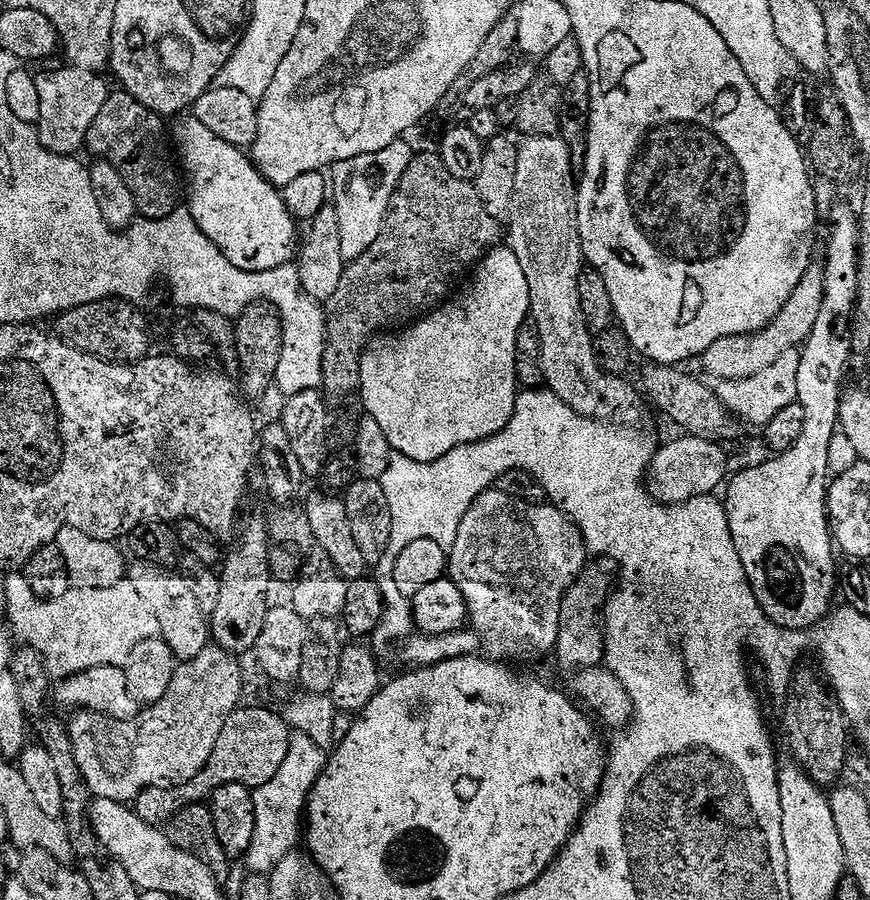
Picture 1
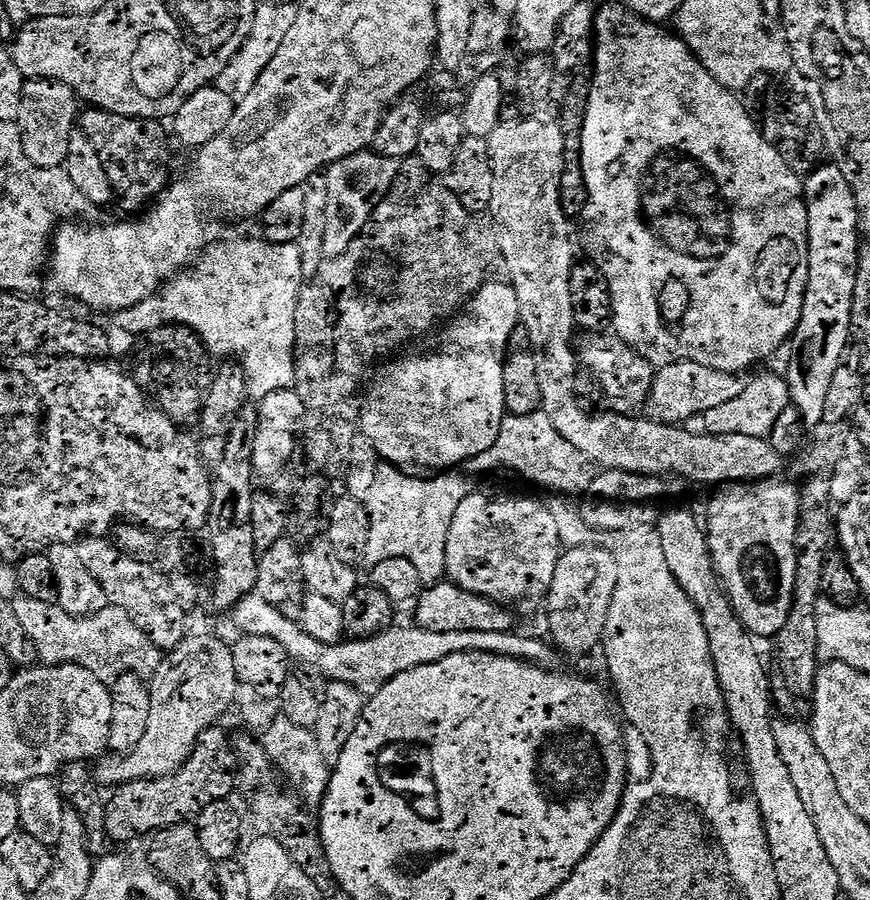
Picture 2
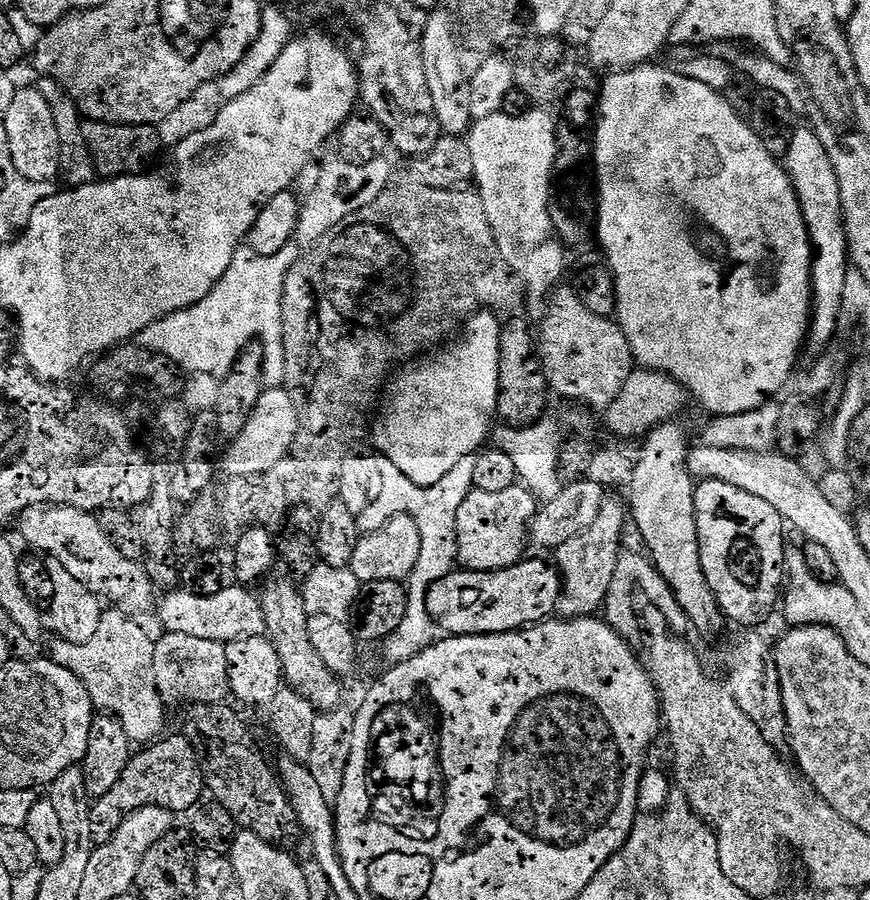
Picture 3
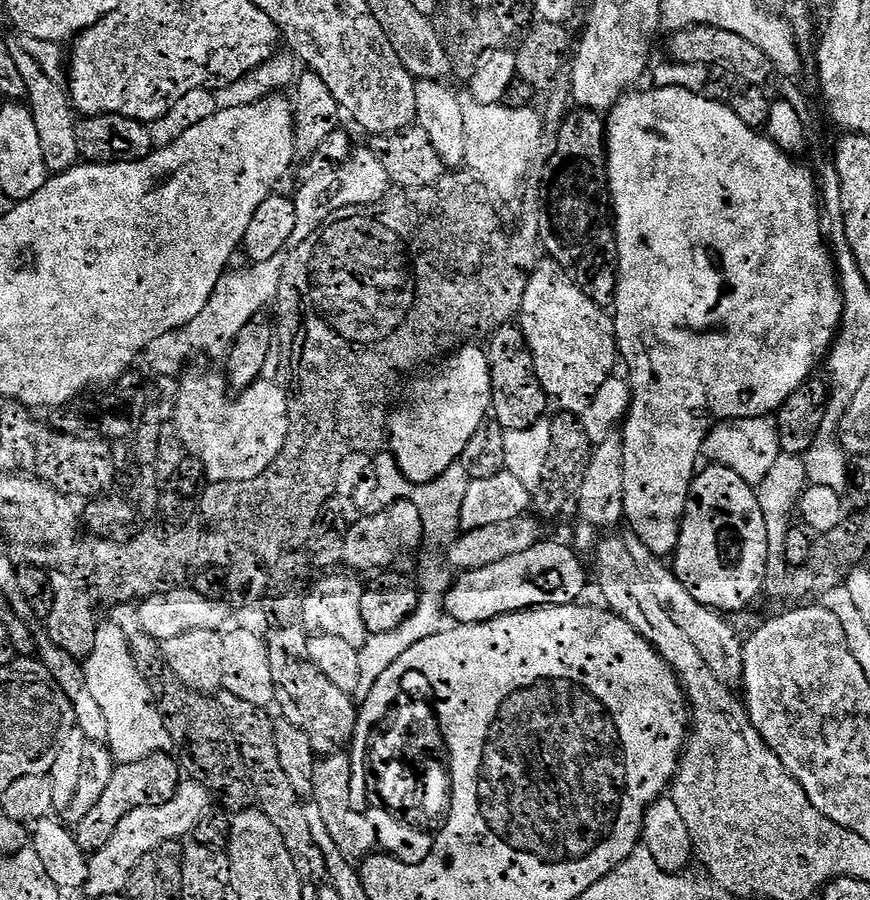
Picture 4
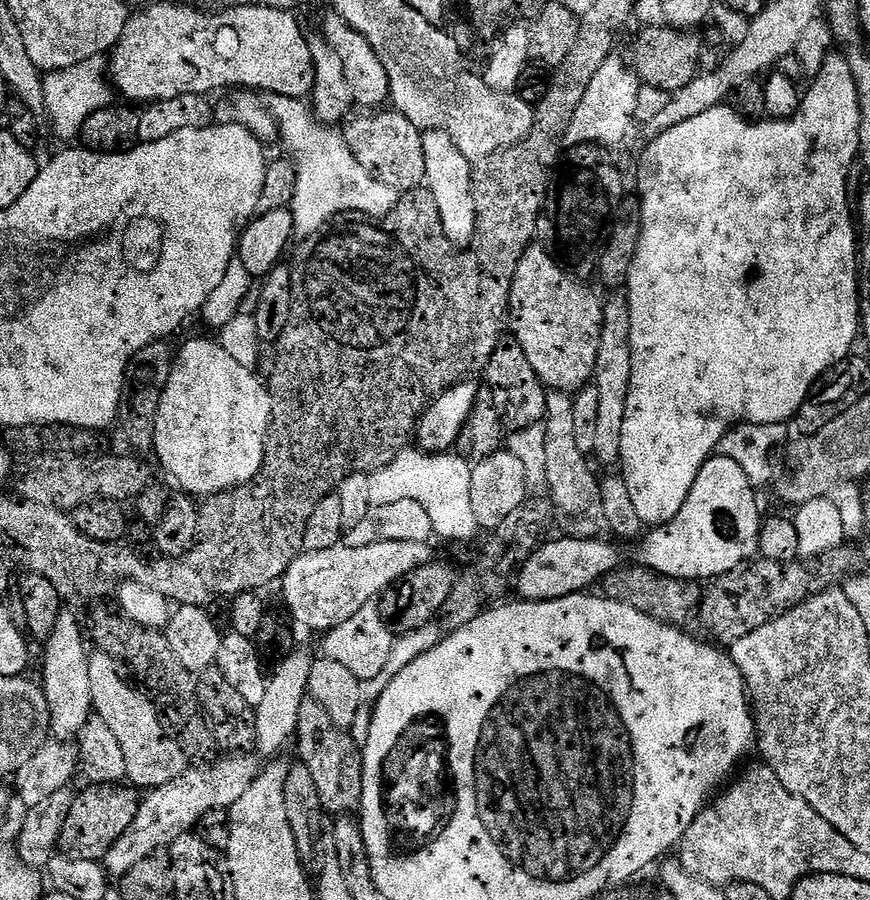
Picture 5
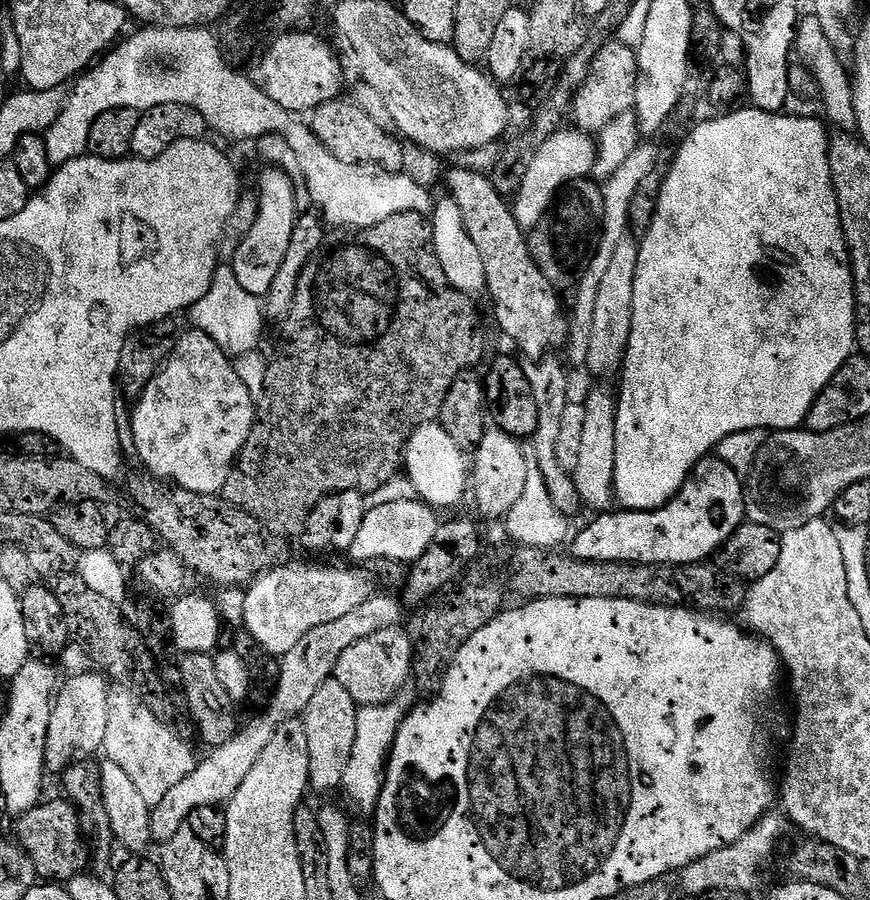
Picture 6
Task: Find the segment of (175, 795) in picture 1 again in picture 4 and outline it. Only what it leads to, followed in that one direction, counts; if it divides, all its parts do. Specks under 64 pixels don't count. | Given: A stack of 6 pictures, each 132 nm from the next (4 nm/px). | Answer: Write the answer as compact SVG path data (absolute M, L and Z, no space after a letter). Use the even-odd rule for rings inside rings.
M162 752L150 754L140 761L121 764L114 770L106 790L102 790L100 797L94 802L89 812L83 813L80 820L74 825L74 834L77 839L94 838L93 847L98 849L105 846L118 822L124 815L130 814L138 807L146 807L151 804L165 803L175 794L176 788L182 781L180 768L176 765L175 755Z

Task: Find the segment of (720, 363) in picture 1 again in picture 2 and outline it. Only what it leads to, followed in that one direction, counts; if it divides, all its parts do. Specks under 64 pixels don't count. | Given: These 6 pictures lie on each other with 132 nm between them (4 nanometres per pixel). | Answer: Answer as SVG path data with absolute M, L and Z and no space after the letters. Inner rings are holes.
M679 360L655 369L652 389L648 395L646 412L651 419L663 424L683 425L684 420L700 418L714 406L721 406L742 394L746 385L743 375L734 372L719 372L698 362Z

